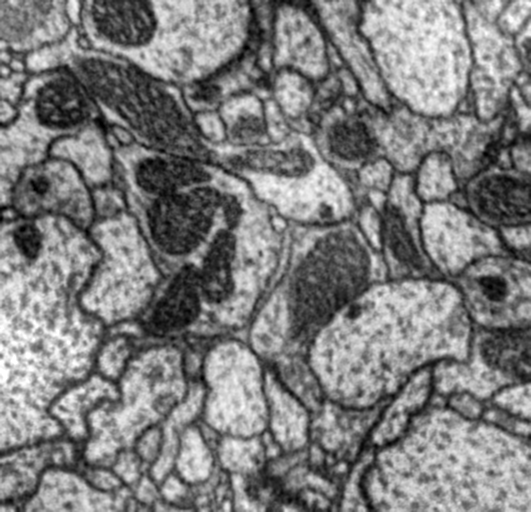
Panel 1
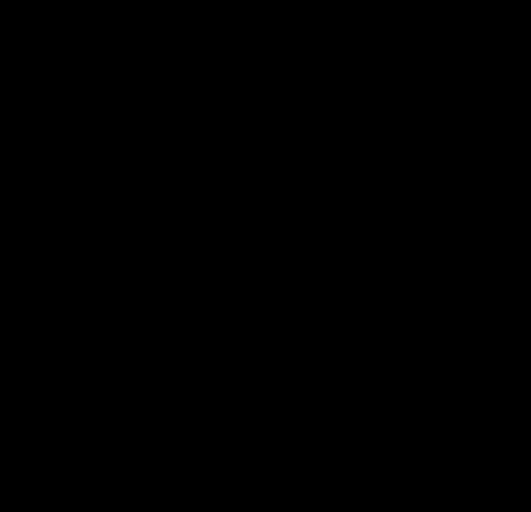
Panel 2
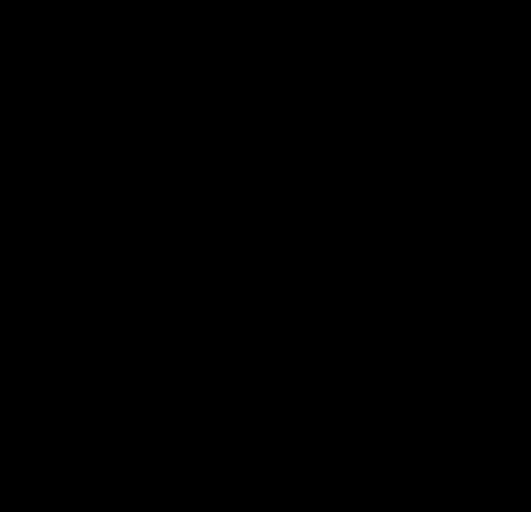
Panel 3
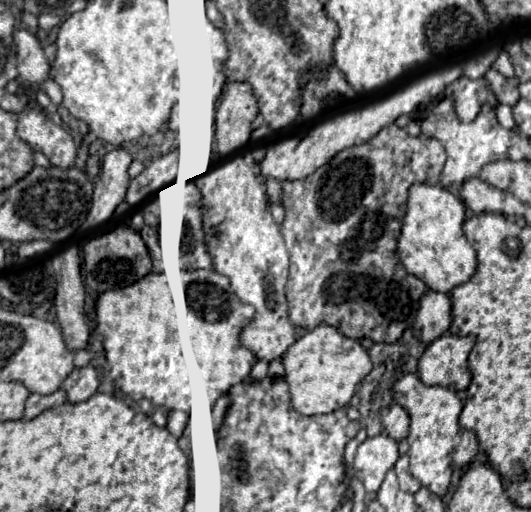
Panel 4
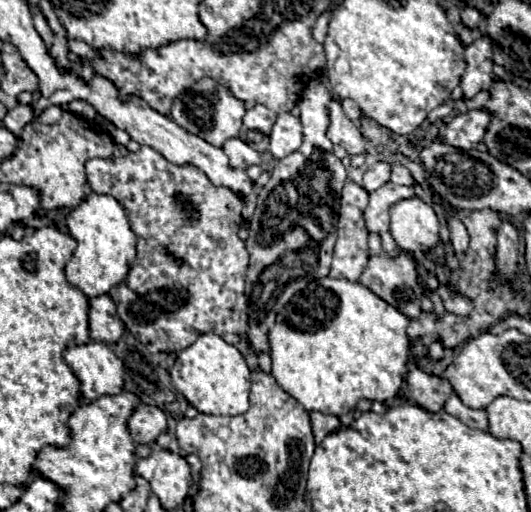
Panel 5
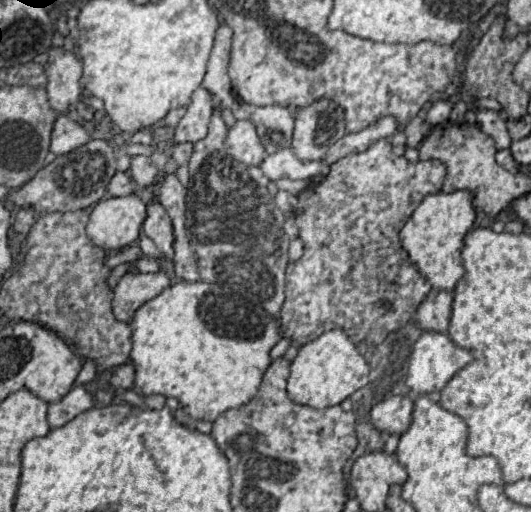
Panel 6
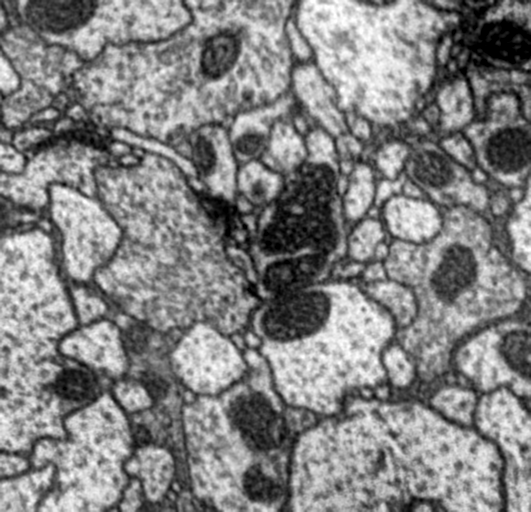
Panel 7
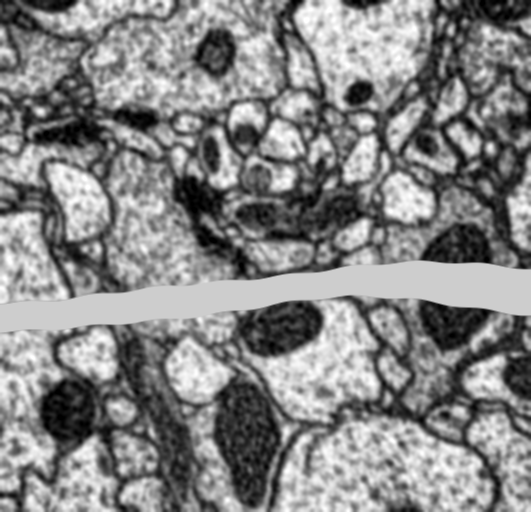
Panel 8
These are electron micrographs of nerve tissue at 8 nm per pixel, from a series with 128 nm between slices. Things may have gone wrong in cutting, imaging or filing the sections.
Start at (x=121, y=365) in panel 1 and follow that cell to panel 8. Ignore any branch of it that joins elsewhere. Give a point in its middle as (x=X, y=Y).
(x=85, y=282)

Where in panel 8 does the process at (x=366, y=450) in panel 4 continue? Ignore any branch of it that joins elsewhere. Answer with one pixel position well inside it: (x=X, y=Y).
(x=145, y=493)

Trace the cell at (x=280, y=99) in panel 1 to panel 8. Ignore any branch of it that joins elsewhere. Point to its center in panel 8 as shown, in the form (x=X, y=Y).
(x=283, y=140)

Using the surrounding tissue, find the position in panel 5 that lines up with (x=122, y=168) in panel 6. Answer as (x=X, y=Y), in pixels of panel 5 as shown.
(x=406, y=164)

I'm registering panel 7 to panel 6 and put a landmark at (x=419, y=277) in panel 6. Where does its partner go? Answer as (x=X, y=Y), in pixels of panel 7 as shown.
(x=112, y=277)

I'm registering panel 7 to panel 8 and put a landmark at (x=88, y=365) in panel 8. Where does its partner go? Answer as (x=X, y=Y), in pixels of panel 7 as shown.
(x=89, y=346)

